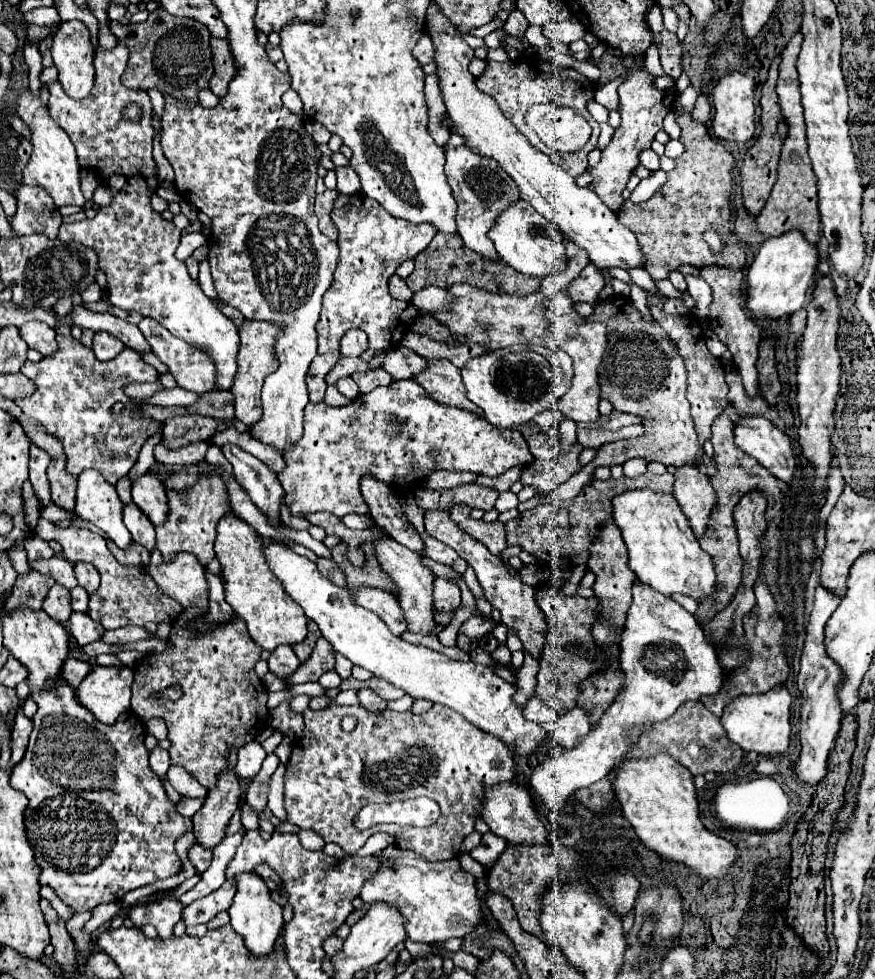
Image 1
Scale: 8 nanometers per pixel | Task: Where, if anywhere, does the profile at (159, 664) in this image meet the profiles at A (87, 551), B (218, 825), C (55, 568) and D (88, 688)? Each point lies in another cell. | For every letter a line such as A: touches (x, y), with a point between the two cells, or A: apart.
A: touches (178, 616)
B: touches (222, 769)
C: apart
D: touches (131, 687)

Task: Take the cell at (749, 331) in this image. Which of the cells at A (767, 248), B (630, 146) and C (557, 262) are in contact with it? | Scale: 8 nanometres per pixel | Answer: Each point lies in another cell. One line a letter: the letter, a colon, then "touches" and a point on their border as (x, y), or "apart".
A: touches (745, 299)
B: apart
C: apart

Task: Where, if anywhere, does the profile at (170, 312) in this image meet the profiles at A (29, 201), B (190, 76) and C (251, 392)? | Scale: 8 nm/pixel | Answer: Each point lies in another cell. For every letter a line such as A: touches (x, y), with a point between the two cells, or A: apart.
A: touches (58, 230)
B: touches (126, 67)
C: touches (236, 360)

